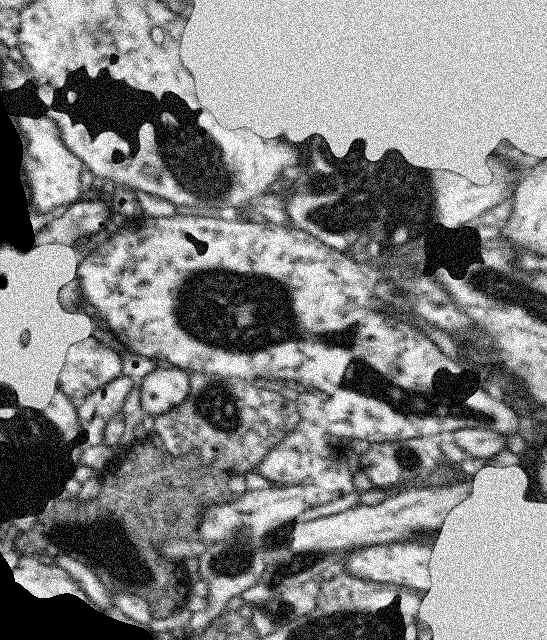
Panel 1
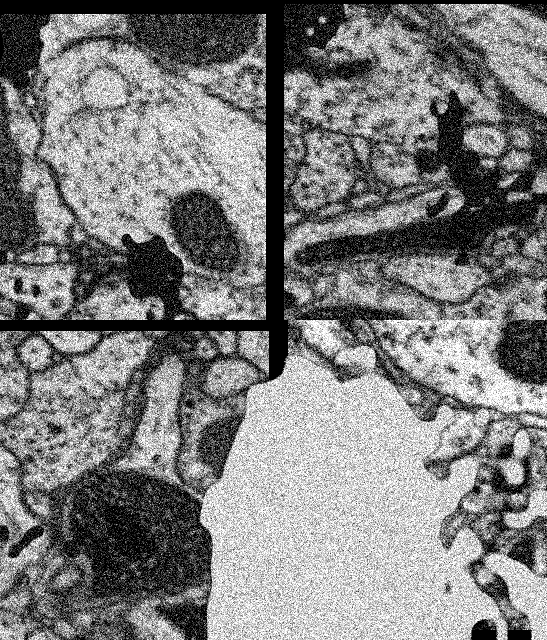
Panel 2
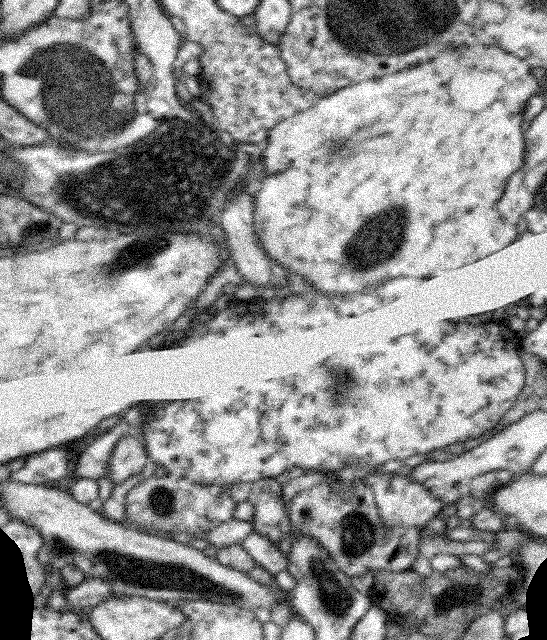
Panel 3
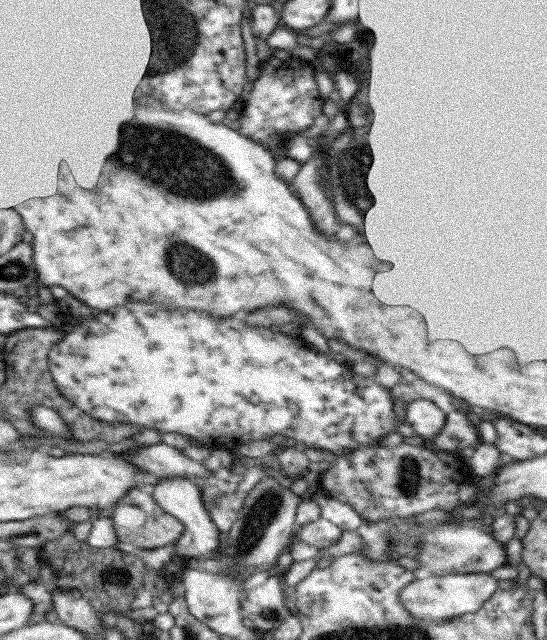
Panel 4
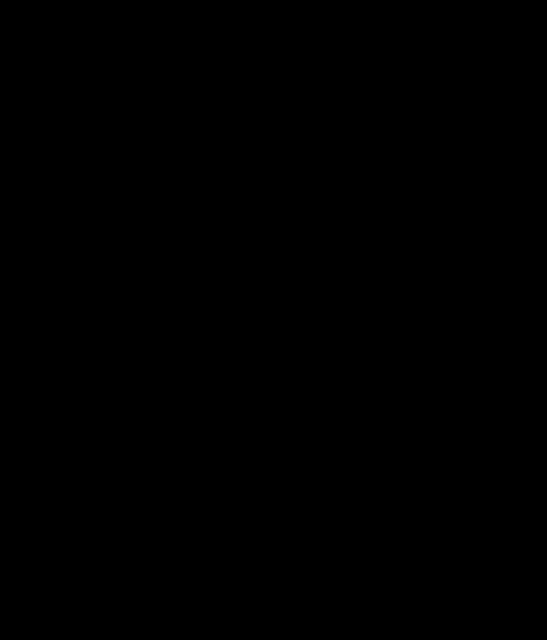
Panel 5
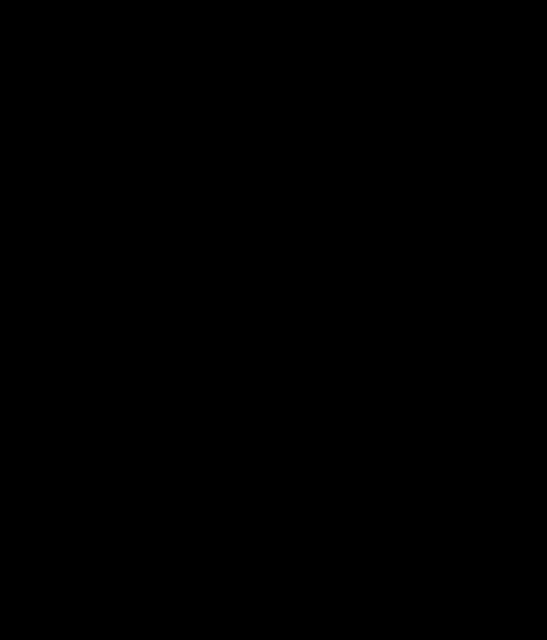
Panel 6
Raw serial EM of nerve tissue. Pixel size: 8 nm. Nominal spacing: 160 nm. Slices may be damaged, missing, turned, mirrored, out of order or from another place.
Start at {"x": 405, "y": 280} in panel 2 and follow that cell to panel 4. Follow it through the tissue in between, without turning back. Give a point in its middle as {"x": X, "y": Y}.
{"x": 432, "y": 598}

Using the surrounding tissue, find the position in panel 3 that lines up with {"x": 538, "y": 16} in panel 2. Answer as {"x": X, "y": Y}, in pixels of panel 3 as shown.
{"x": 61, "y": 308}

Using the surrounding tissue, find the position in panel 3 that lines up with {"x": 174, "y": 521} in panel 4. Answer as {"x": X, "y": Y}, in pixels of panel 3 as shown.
{"x": 393, "y": 549}

